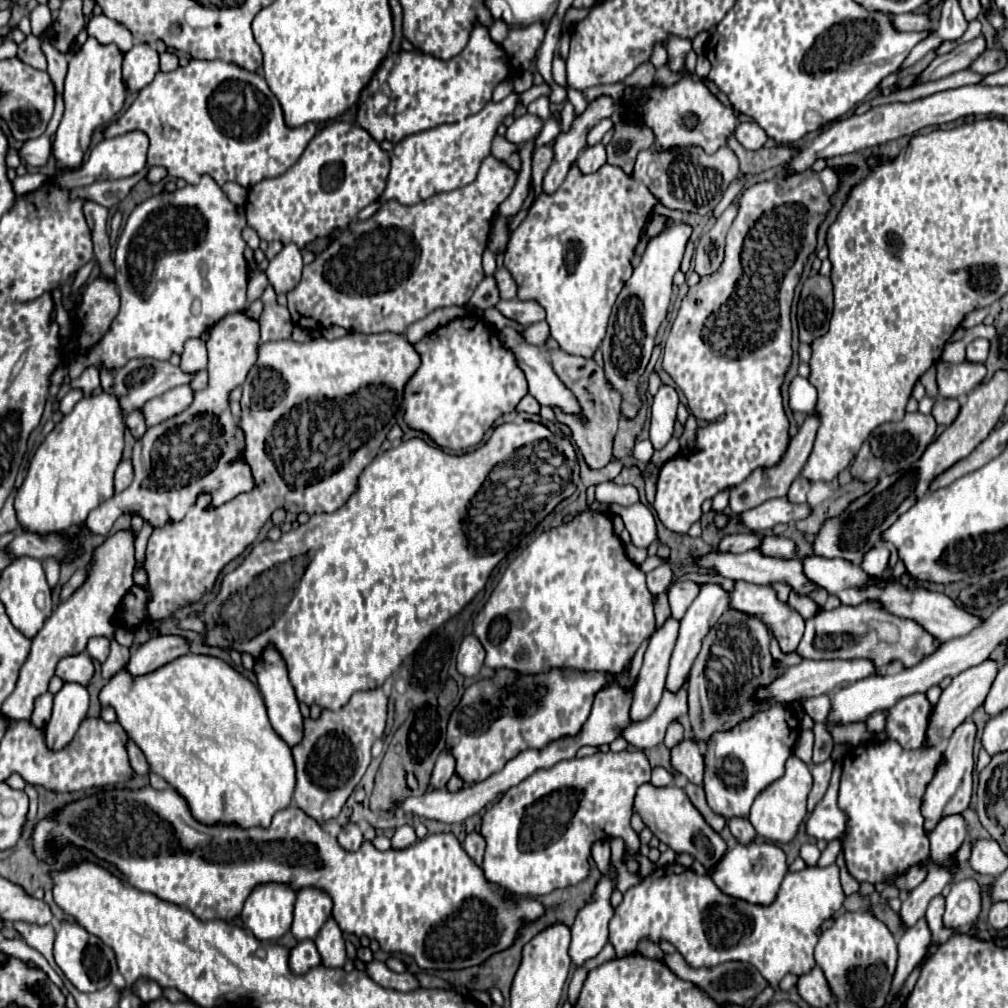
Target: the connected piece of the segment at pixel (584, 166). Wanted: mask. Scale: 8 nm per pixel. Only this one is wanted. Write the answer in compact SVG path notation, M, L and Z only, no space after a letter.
M599 143L599 145L595 145L595 147L583 149L583 153L577 157L575 165L579 167L579 171L581 171L583 175L589 175L589 173L599 171L599 169L605 165L605 147Z

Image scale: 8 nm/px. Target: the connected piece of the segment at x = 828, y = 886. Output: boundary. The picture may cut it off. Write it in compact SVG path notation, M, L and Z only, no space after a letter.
M671 863L665 867L657 867L651 875L643 877L639 885L631 887L619 907L615 907L615 915L609 923L609 943L615 947L617 957L629 957L637 951L637 943L641 939L649 939L653 943L669 941L683 955L685 963L691 967L715 967L725 961L747 961L757 967L757 971L767 981L767 987L761 995L771 995L777 991L777 985L787 973L799 975L799 971L807 971L807 967L815 967L813 947L817 943L817 933L821 923L831 919L843 905L845 893L839 881L837 863L829 867L805 867L803 871L789 871L779 887L779 895L771 907L755 907L751 903L743 903L741 899L731 899L723 895L719 887L707 875L697 875L691 869Z

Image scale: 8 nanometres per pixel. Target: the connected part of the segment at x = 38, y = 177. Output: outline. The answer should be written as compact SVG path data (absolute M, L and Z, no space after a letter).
M40 172L26 174L12 181L13 190L17 195L29 193L41 187L47 179L48 177Z

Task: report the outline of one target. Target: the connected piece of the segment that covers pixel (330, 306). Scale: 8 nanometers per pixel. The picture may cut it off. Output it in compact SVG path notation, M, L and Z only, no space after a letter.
M493 155L481 161L473 183L449 193L437 193L415 205L387 201L367 221L353 221L311 265L305 265L299 285L287 293L289 313L297 327L325 329L339 325L357 333L405 333L407 327L439 307L465 305L485 277L481 257L487 247L491 221L499 205L509 197L517 173Z

